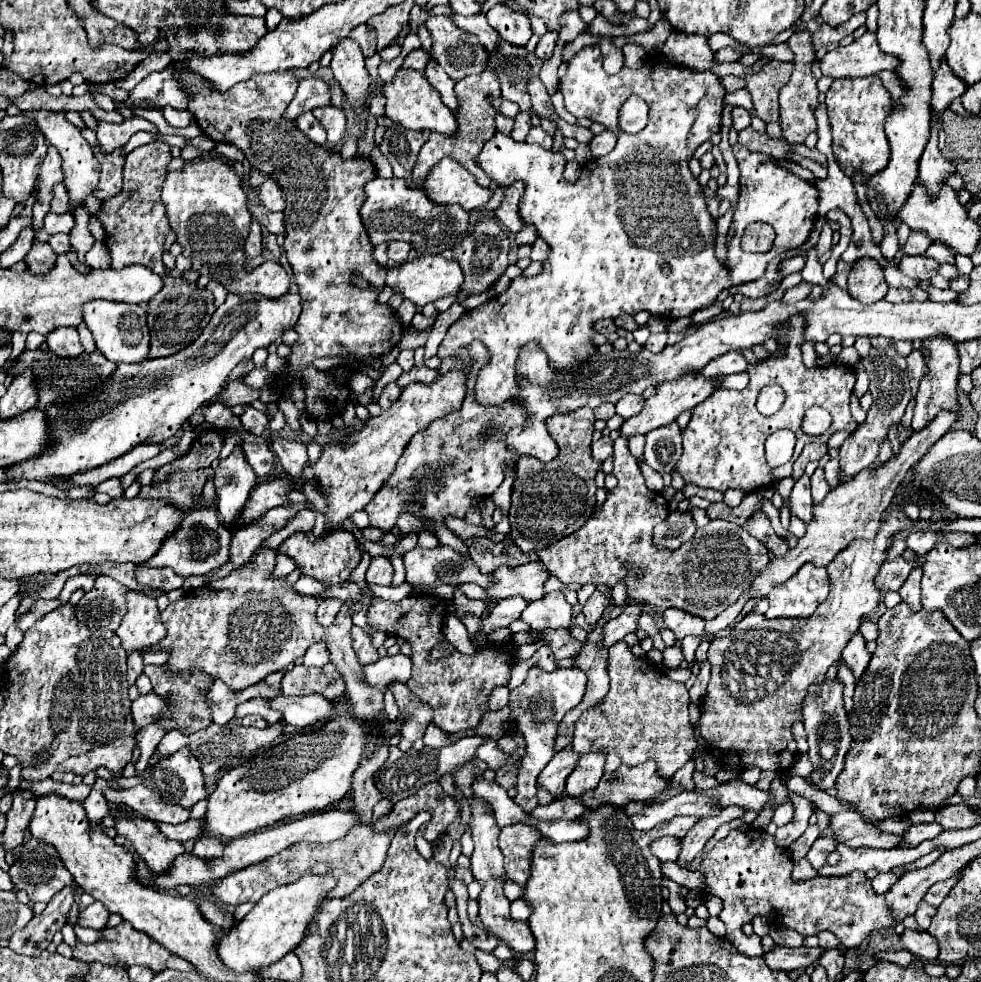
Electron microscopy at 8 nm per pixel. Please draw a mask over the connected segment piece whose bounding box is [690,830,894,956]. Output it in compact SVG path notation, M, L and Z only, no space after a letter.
M764 830L730 832L712 848L710 854L692 860L690 870L696 868L706 876L706 894L720 896L724 902L720 918L726 927L725 938L736 946L736 950L748 956L760 956L760 938L746 936L742 924L750 922L756 914L766 918L770 916L770 920L784 920L784 926L798 930L802 936L830 930L846 948L856 948L872 930L894 924L884 894L874 892L872 882L864 872L852 872L838 878L816 876L812 880L794 882L790 878L792 860L788 852L776 846L774 836Z

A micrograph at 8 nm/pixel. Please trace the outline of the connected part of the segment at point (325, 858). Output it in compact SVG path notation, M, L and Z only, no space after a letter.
M354 826L352 830L348 830L348 834L344 838L340 838L336 842L328 842L328 844L298 842L296 846L290 846L288 850L282 850L280 854L266 858L260 864L252 864L236 874L230 874L230 876L218 880L212 888L208 888L206 896L222 906L236 908L244 902L258 902L268 890L278 888L282 884L292 884L302 876L332 874L338 884L332 888L332 894L328 894L328 900L344 898L350 892L354 892L362 880L366 880L370 874L374 874L382 868L392 836L394 836L394 832L376 834L370 826Z

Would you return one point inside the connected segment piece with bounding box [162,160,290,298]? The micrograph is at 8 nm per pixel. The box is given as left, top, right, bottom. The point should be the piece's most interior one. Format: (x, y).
(208, 211)

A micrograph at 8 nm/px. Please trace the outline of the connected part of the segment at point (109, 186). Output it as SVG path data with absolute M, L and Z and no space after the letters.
M94 148L94 154L98 156L98 162L100 162L100 182L94 190L94 196L100 200L108 200L122 190L124 154L122 154L122 150L104 154L100 148Z

